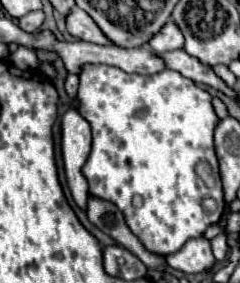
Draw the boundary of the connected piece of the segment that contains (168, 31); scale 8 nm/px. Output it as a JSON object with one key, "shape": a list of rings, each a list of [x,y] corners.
{"shape":[[[168,21],[160,33],[156,33],[150,39],[150,47],[156,53],[166,53],[166,51],[174,51],[174,49],[182,49],[184,47],[184,35],[182,31],[178,31],[178,25],[174,21]]]}

